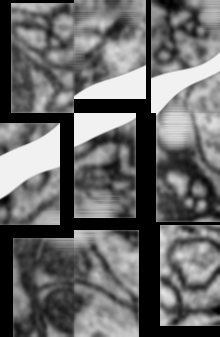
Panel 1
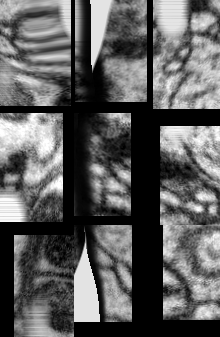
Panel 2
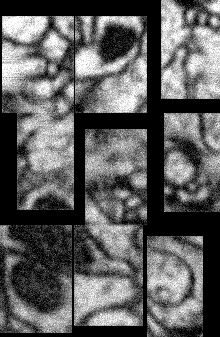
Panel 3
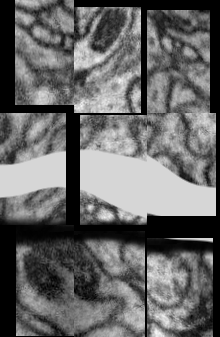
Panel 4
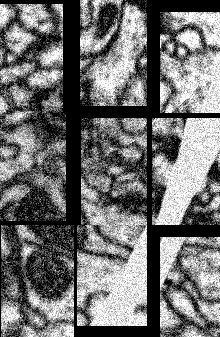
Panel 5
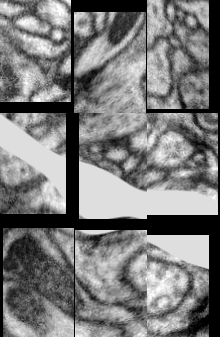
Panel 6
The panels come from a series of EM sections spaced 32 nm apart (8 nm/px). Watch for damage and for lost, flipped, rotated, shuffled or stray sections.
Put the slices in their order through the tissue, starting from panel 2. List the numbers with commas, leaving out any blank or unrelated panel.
2, 1, 5, 3, 6, 4

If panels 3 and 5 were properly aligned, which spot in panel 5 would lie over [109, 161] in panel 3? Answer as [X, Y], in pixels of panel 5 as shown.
[57, 144]

